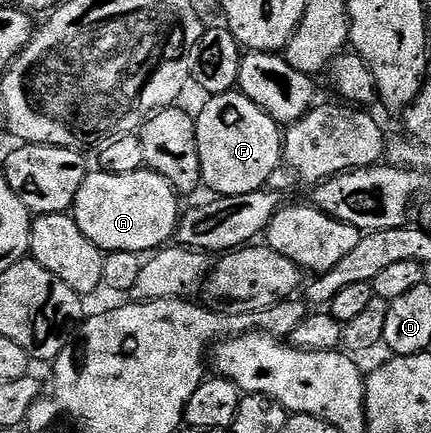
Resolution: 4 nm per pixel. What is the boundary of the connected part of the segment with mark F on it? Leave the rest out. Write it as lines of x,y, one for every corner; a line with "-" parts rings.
239,90
213,95
196,121
196,145
203,187
217,197
241,196
261,191
270,174
282,164
282,128

